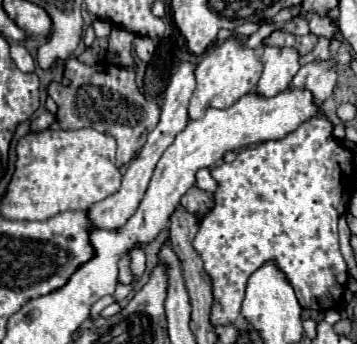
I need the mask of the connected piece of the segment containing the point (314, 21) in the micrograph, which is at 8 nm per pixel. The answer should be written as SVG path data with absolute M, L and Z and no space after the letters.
M314 16L314 18L310 18L308 24L310 24L310 32L312 32L312 34L316 34L316 36L326 36L326 38L332 40L336 28L330 24L330 18L328 18L328 16L324 16L324 18Z

